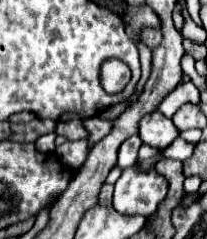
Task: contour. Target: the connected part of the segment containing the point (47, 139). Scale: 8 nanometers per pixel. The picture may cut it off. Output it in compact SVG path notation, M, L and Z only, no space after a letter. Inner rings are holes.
M48 133L42 135L35 142L36 148L41 152L52 152L56 149L55 139L56 139L55 133Z

